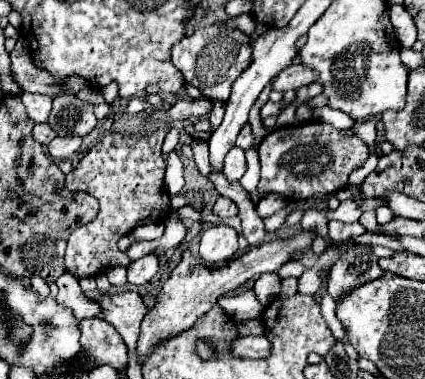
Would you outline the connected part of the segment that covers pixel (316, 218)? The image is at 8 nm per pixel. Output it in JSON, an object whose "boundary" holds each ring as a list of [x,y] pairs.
{"boundary":[[[305,210],[305,214],[303,214],[303,220],[301,220],[301,226],[303,228],[311,228],[311,226],[315,226],[317,228],[317,232],[319,232],[319,236],[325,240],[327,247],[331,243],[331,239],[328,235],[328,222],[329,220],[321,214],[321,212],[313,212],[313,210]]]}

